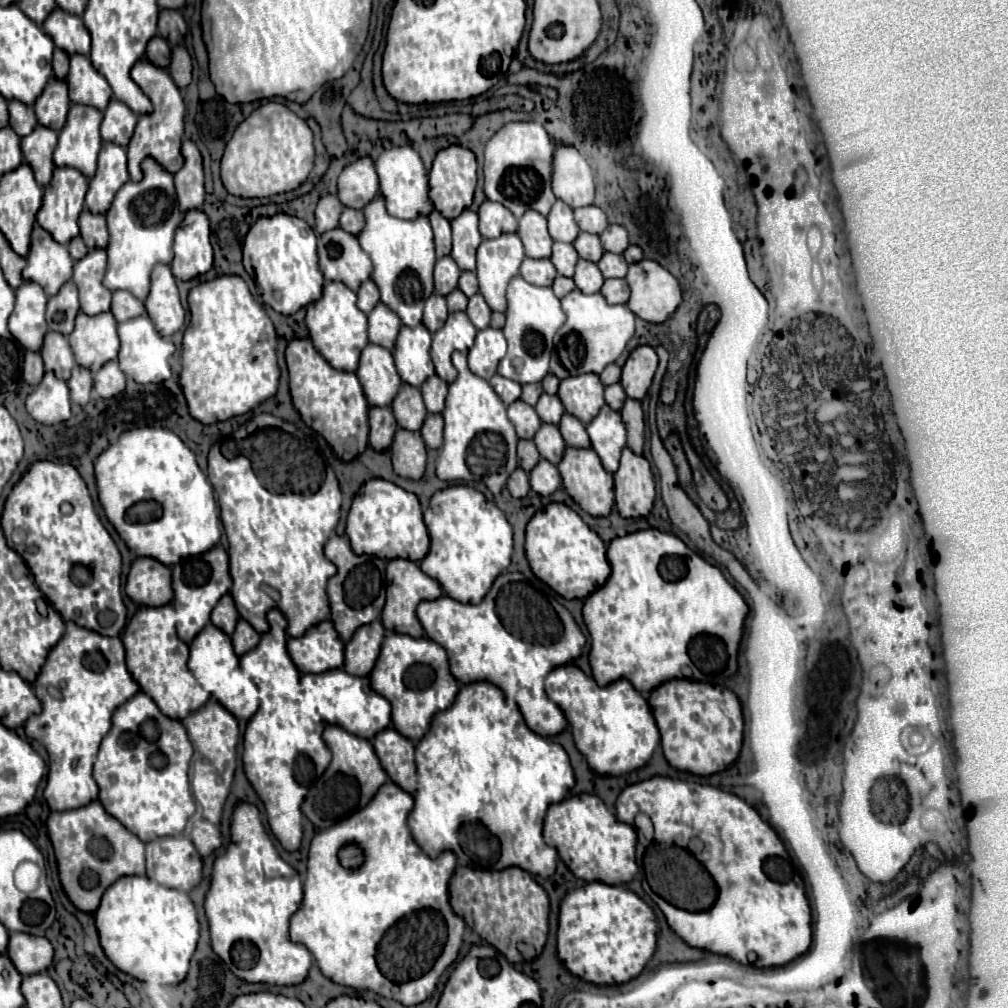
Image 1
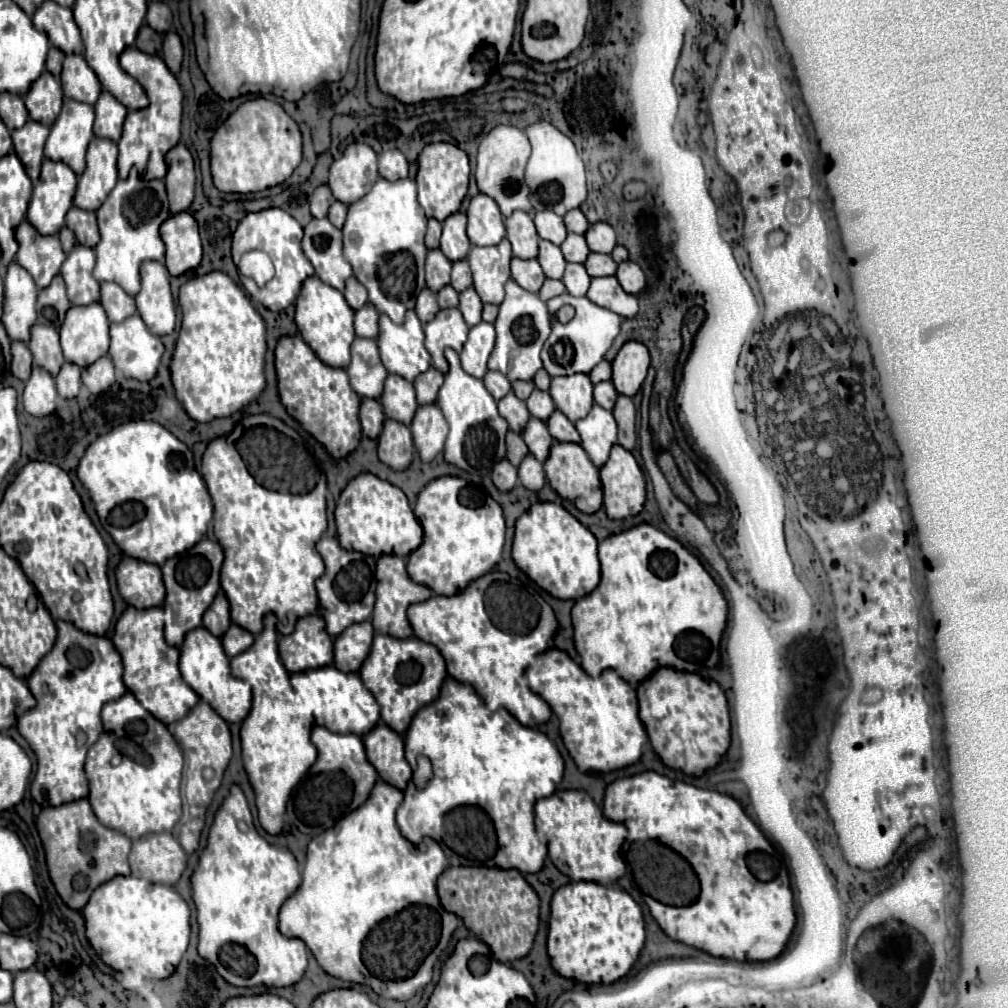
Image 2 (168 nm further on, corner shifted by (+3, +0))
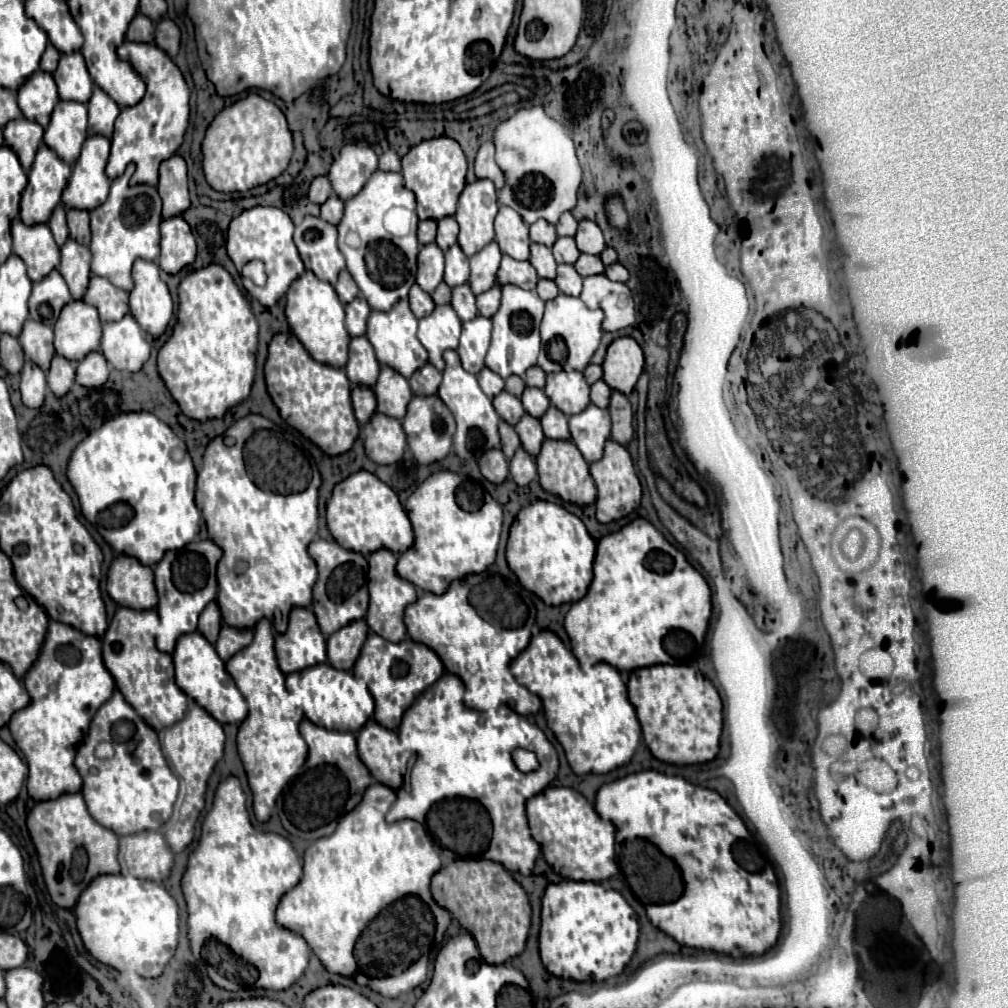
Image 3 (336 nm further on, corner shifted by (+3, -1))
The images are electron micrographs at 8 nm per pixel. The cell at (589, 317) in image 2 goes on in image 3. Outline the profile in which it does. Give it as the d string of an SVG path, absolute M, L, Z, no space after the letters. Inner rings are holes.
M559 293L555 299L545 303L545 315L541 321L541 355L539 355L539 365L547 371L553 373L559 369L573 369L573 371L583 371L593 353L597 351L601 337L603 337L603 317L605 313L601 309L587 309L579 297L569 297Z

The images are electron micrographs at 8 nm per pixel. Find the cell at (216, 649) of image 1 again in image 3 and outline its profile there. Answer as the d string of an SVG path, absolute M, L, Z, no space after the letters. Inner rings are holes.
M187 633L179 637L177 647L171 655L173 661L173 675L175 683L181 687L183 693L193 697L207 713L211 713L219 723L241 723L247 717L247 701L237 689L235 681L225 669L223 659L215 653L215 647L199 633Z

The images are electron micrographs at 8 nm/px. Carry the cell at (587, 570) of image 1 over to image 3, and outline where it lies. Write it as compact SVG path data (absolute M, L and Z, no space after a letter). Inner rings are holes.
M535 501L523 507L511 525L507 563L521 585L541 597L547 605L573 603L585 597L593 581L595 547L595 541L579 517L565 511L561 505Z

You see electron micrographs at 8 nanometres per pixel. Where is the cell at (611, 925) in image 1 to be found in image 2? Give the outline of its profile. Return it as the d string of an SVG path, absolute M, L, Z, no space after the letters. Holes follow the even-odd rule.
M569 882L553 894L551 918L547 934L547 952L551 966L563 978L573 978L585 984L611 984L623 978L635 964L645 942L645 922L635 900L619 888L607 888L597 882Z

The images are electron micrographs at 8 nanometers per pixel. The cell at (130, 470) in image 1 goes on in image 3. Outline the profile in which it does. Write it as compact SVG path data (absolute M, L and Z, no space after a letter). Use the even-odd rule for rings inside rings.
M121 413L119 417L113 417L97 431L87 435L75 447L69 459L67 477L79 495L81 513L115 551L137 557L143 565L149 567L157 565L163 559L163 553L181 549L199 535L201 511L195 503L195 467L189 455L185 455L181 461L171 457L175 449L183 447L183 441L171 431L171 427L157 419L153 413Z

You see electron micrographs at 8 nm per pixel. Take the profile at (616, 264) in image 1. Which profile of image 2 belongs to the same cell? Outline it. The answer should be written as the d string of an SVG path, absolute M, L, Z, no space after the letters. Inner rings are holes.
M595 252L587 256L583 266L589 276L613 276L617 268L617 264L611 260L609 254L595 254Z

